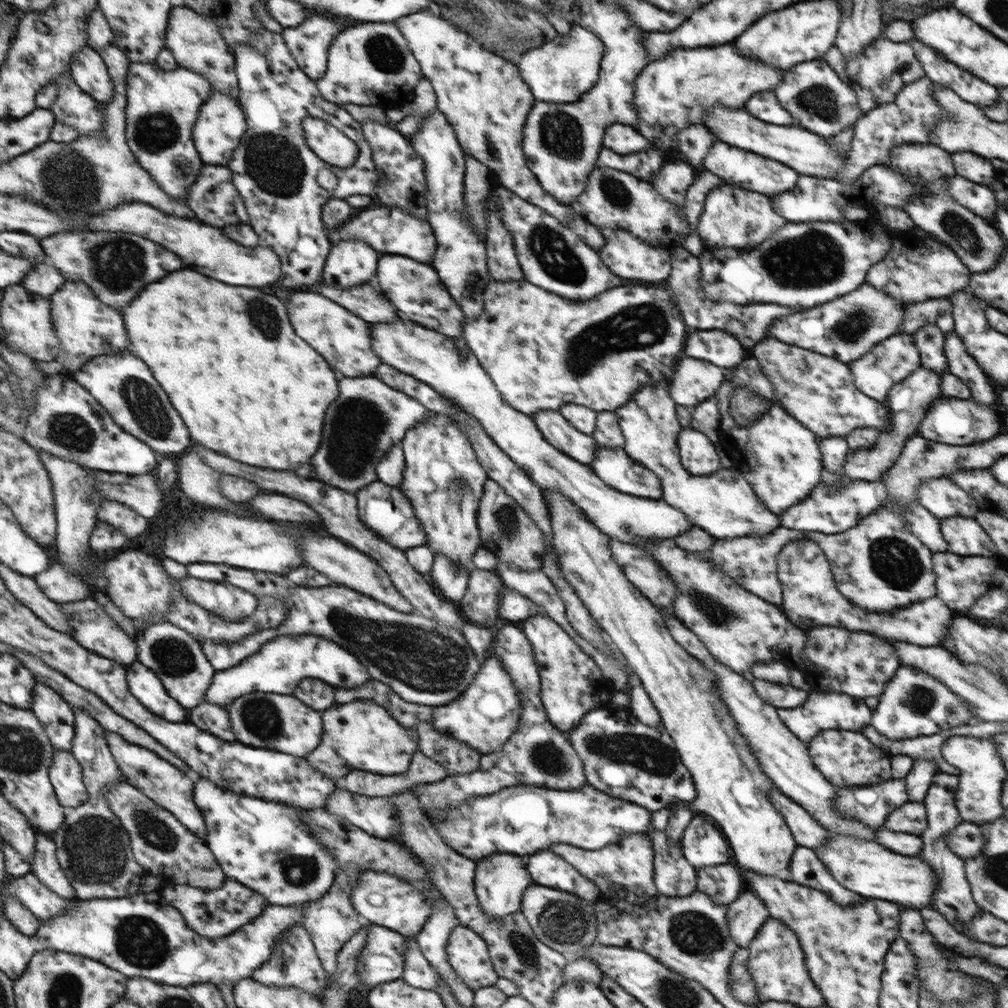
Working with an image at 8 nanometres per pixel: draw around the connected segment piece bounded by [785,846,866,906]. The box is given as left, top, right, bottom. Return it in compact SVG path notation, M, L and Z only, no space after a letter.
M797 846L787 870L789 876L785 879L827 894L837 906L853 906L866 899L837 884L825 864L819 861L809 847Z

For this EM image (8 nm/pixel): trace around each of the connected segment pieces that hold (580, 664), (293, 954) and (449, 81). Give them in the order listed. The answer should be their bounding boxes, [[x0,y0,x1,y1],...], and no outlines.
[[518,611,609,734],[252,926,330,1001],[393,6,606,252]]

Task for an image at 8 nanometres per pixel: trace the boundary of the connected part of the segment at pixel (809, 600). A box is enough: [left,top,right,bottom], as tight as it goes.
[775,541,954,646]

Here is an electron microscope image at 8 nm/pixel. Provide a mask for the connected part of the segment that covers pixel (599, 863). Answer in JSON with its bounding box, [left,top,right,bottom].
[547,832,656,905]

